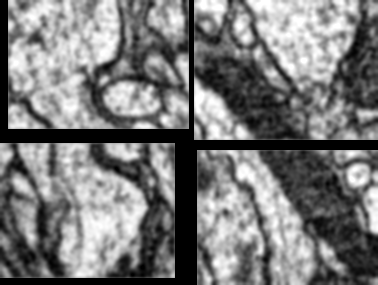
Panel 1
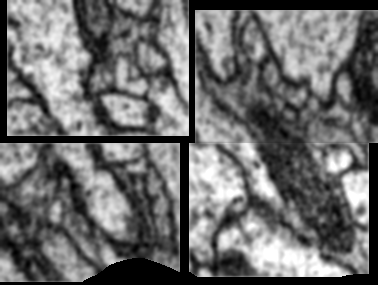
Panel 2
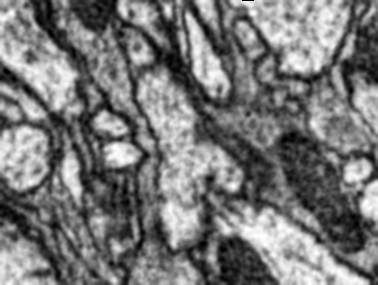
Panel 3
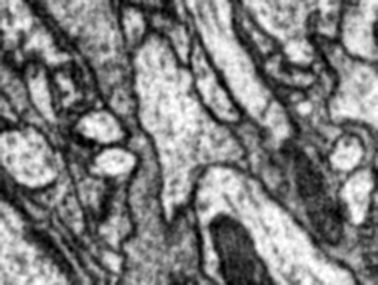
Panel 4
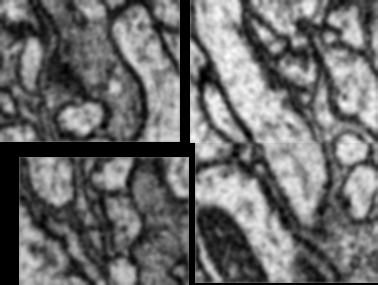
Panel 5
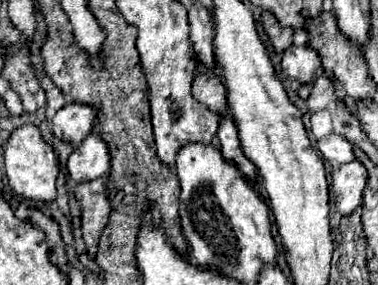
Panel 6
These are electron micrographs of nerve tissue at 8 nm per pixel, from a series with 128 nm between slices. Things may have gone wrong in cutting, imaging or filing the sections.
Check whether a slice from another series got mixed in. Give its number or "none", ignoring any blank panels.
none

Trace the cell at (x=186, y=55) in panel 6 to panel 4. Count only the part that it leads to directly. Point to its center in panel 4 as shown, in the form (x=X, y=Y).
(x=190, y=142)

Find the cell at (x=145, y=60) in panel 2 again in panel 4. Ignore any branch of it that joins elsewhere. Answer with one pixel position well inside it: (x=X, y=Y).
(x=134, y=24)

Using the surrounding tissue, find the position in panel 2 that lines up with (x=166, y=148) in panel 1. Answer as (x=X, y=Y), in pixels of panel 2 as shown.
(x=166, y=151)

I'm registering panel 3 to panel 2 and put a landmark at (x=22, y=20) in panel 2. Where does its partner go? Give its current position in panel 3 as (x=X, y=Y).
(x=1, y=29)

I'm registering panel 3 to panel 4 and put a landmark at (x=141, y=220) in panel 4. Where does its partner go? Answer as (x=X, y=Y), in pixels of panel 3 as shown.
(x=134, y=221)

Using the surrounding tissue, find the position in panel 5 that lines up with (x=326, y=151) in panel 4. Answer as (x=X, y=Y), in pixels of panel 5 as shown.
(x=334, y=152)

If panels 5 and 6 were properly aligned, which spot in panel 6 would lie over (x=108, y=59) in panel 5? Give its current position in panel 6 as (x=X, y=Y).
(x=116, y=58)

